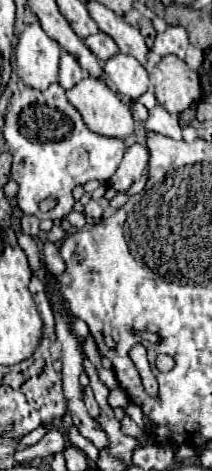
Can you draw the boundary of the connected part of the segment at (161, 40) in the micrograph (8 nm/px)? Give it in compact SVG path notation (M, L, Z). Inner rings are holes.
M168 25L168 29L164 33L158 33L156 35L156 41L154 41L154 51L158 55L176 55L180 59L184 59L184 53L188 49L188 33L184 27L172 27Z

